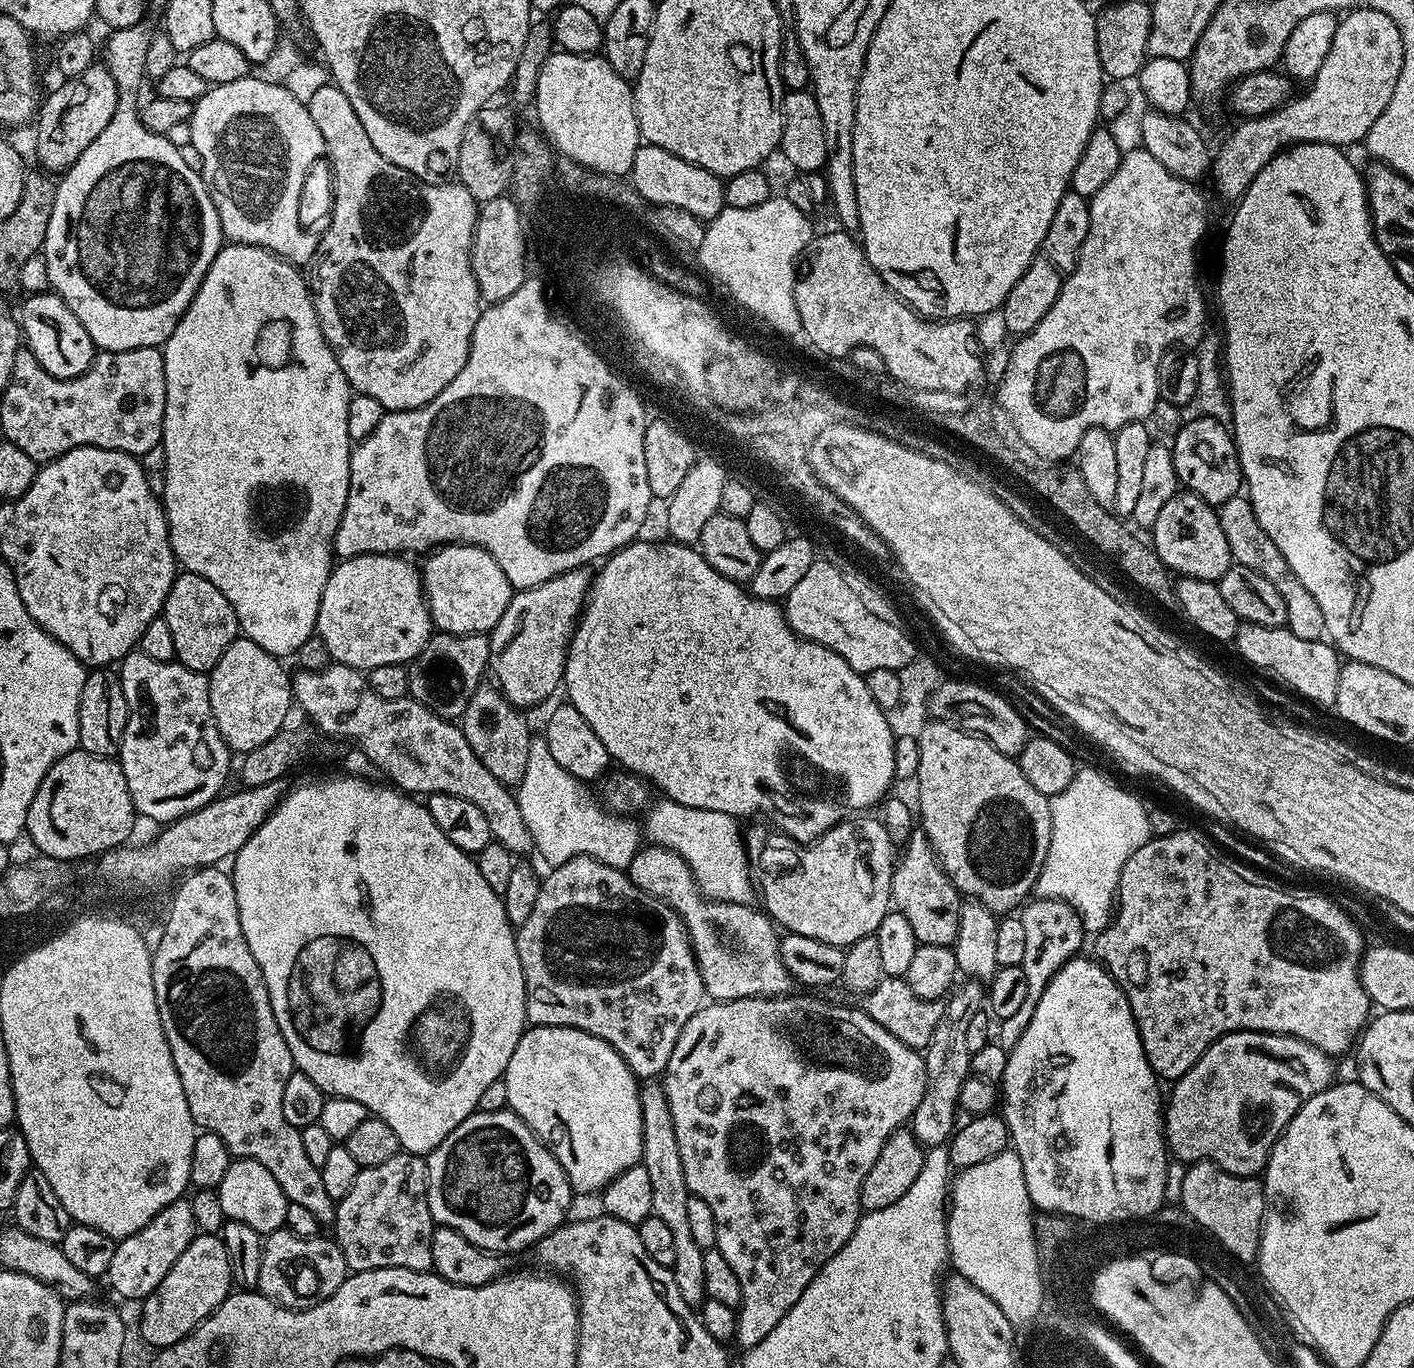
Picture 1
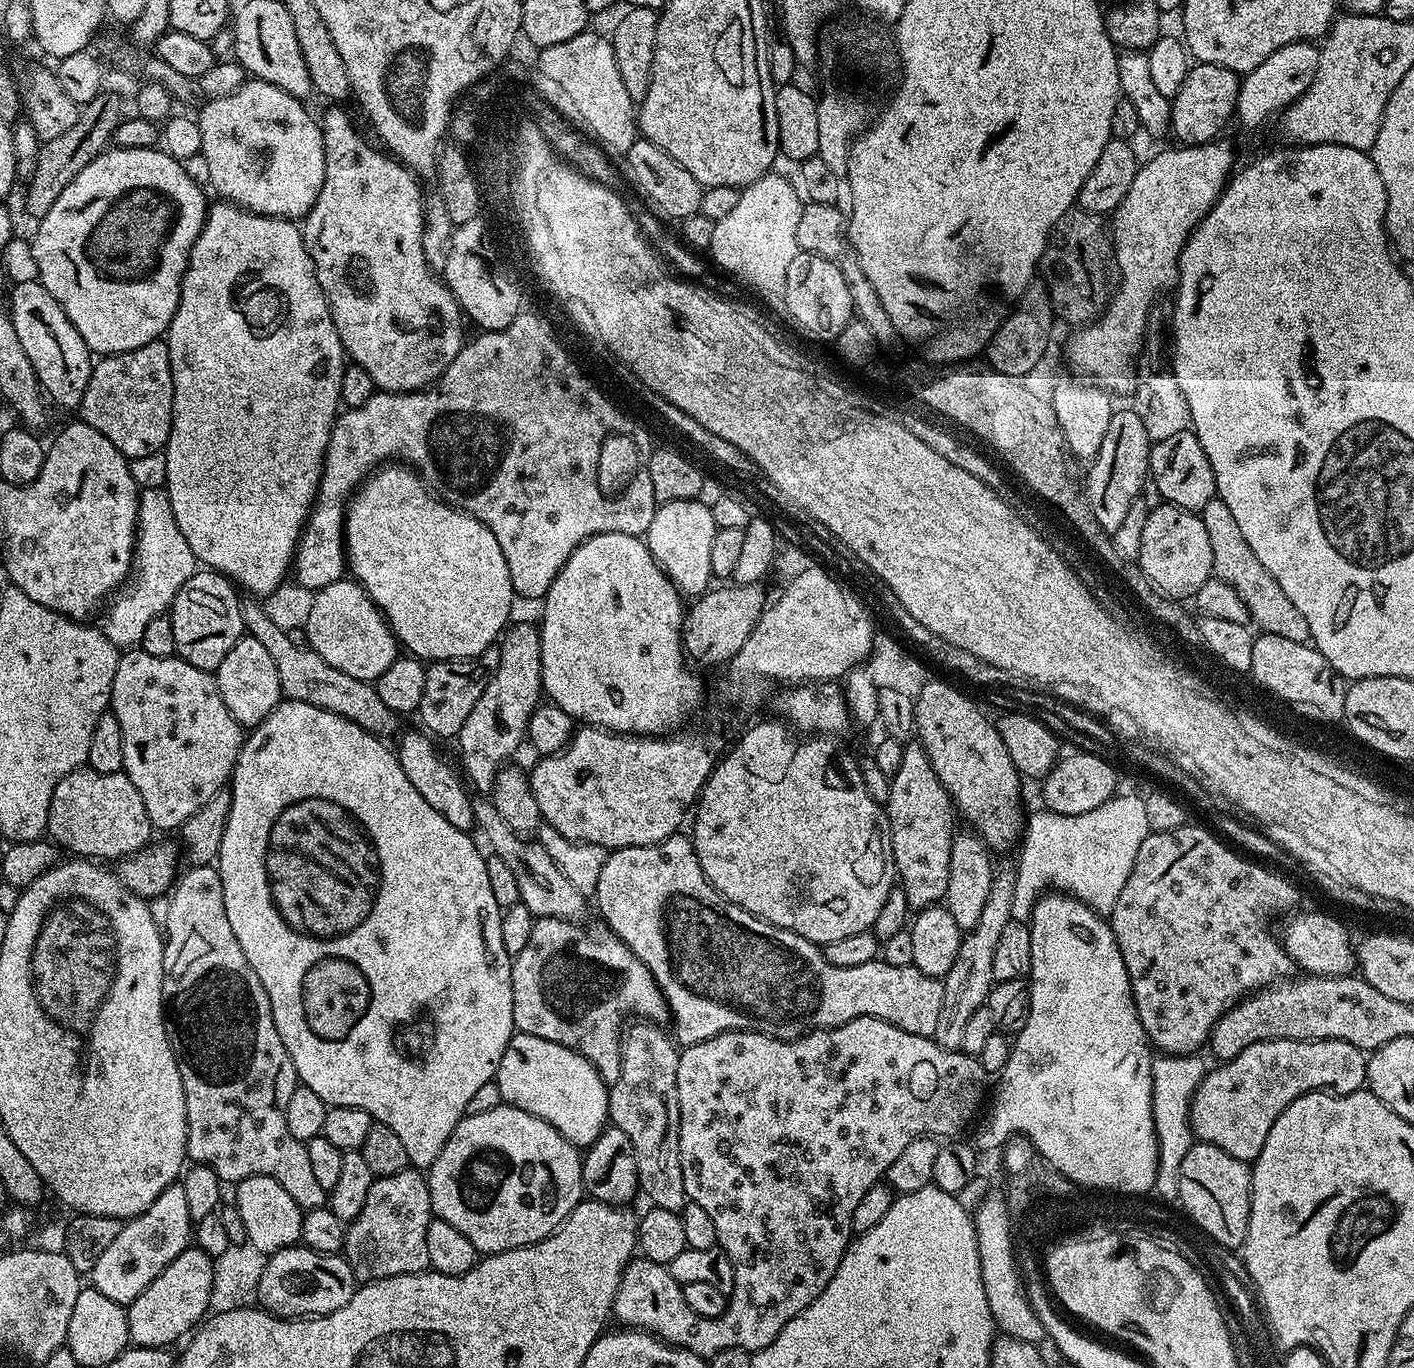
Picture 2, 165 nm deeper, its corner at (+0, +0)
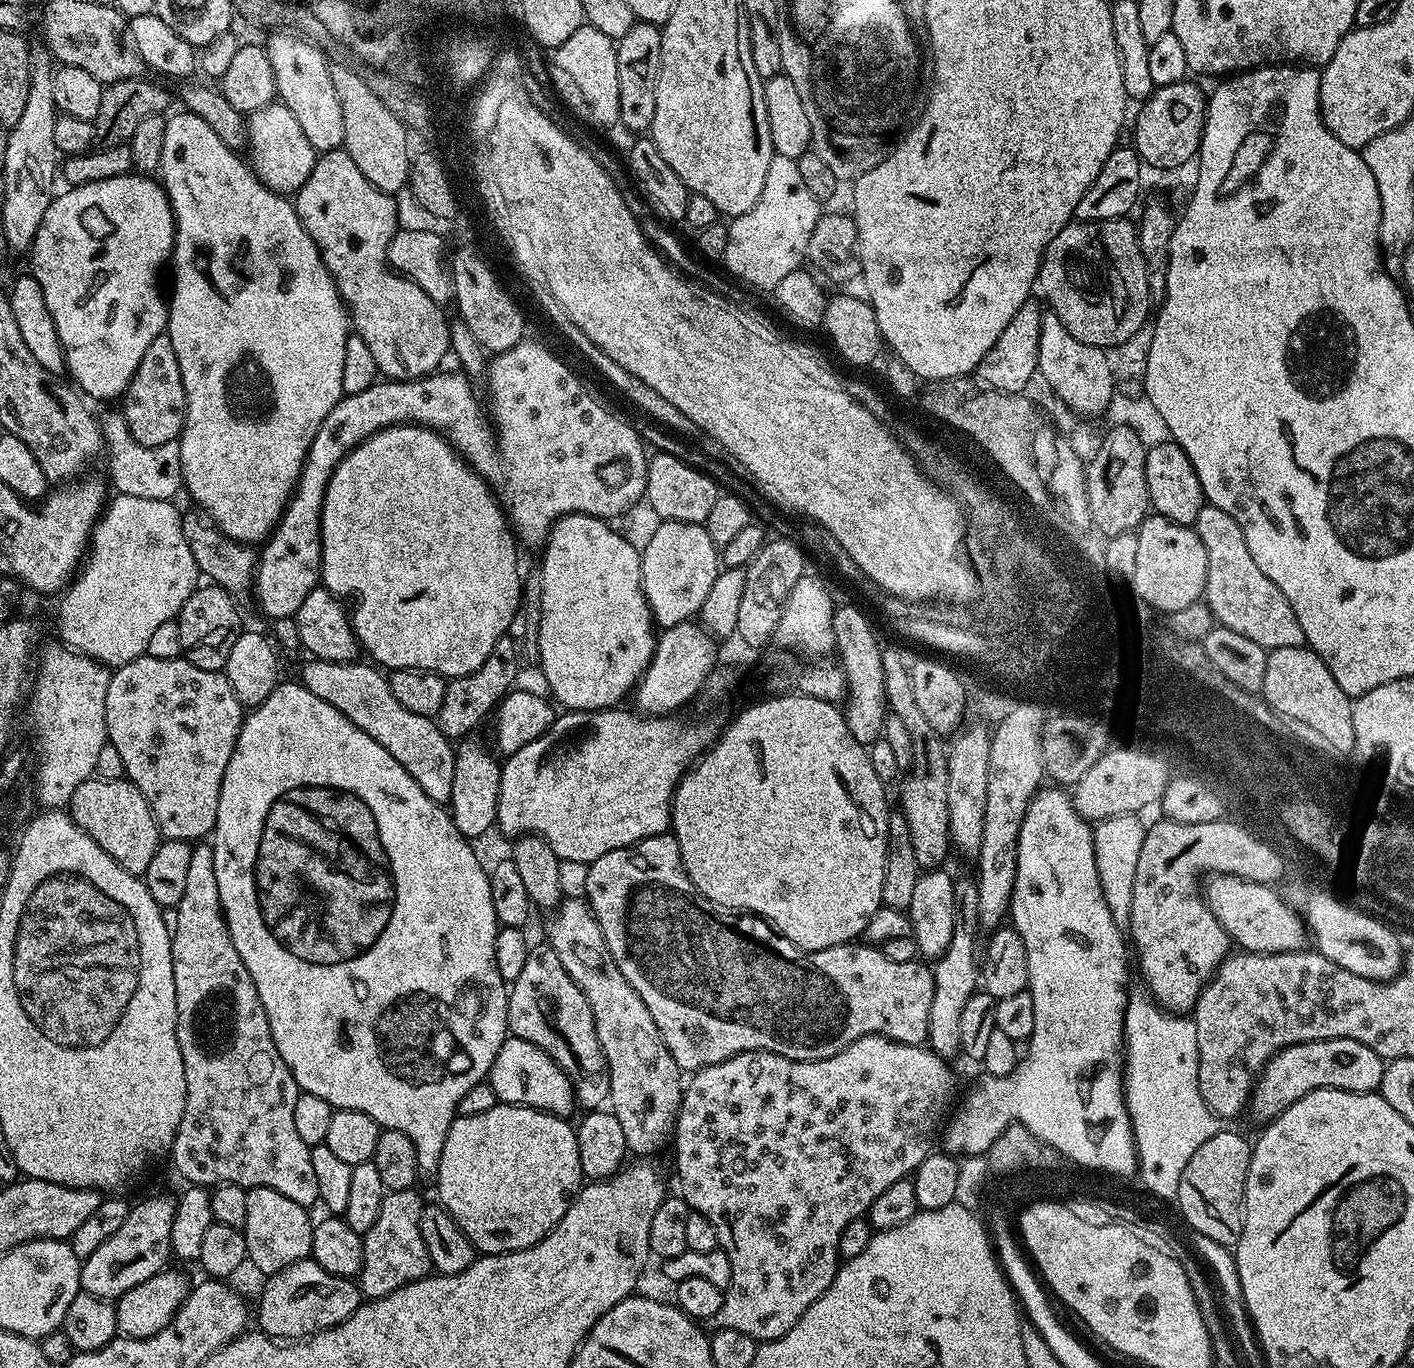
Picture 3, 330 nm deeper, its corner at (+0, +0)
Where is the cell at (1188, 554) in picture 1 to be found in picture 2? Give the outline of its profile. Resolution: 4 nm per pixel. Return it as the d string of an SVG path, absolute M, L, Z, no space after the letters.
M1160 502L1149 511L1146 518L1146 527L1142 529L1142 550L1140 551L1139 566L1148 575L1154 587L1165 592L1173 600L1181 602L1195 597L1196 591L1213 575L1212 555L1210 554L1210 538L1206 535L1206 526L1195 512L1187 512L1185 508L1179 508L1167 502Z

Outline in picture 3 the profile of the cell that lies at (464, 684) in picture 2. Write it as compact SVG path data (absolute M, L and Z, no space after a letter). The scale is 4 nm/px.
M506 635L496 643L496 648L482 662L478 670L465 676L451 677L446 683L446 698L442 698L442 710L434 718L440 725L442 734L453 742L463 741L471 737L472 732L484 719L489 719L490 713L499 705L500 701L513 691L516 671L520 664L516 661L516 644L511 635Z

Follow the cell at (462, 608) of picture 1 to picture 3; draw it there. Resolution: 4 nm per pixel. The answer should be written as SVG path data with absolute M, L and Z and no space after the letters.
M394 424L390 428L384 428L380 432L376 432L370 439L361 442L354 451L350 453L346 459L341 462L334 470L334 474L328 483L328 489L324 492L324 509L322 510L322 518L320 519L320 541L322 542L322 558L320 559L320 580L323 587L327 588L333 596L337 598L345 598L349 596L352 599L350 603L350 619L352 629L356 635L356 641L360 643L361 649L365 653L369 652L373 656L371 659L375 661L381 669L395 670L398 668L414 668L422 672L436 672L439 676L451 678L454 676L465 676L474 670L478 670L482 666L482 662L486 662L486 658L490 658L490 654L496 648L496 643L501 638L509 635L508 627L512 624L512 619L516 616L516 611L520 608L520 564L516 561L516 548L518 549L518 541L508 523L508 517L505 509L499 500L496 499L491 488L470 464L467 463L452 449L448 441L443 436L439 436L433 432L431 428L422 428L419 424Z

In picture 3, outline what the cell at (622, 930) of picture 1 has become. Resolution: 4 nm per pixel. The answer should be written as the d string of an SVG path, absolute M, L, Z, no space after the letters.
M551 946L529 947L522 974L511 981L508 994L508 1031L538 1046L566 1073L572 1083L576 1103L584 1110L596 1110L608 1104L610 1074L600 1049L594 1014L583 990L562 970L558 954Z

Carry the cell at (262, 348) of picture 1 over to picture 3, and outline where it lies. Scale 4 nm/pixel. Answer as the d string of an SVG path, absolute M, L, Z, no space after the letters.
M180 110L177 116L169 115L167 122L166 142L162 142L160 172L164 176L162 187L168 194L172 216L176 219L176 243L172 246L170 257L172 296L170 292L166 334L170 338L170 346L174 346L178 370L182 370L182 386L186 390L186 418L178 437L182 488L185 493L192 495L193 502L197 504L193 505L203 510L217 528L240 544L256 546L267 541L280 523L280 515L288 505L292 489L298 482L304 459L310 450L310 442L314 442L318 426L326 422L326 414L334 410L334 406L344 395L342 361L350 335L350 317L324 259L320 257L316 244L298 218L295 203L287 195L266 187L246 163L245 157L228 148L226 142L222 142L222 138L218 138L218 134L214 134L214 130L210 130L210 126L206 126L206 122L193 112Z

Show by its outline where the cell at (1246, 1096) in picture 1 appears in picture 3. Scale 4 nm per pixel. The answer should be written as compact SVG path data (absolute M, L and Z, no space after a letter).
M1334 1038L1333 1040L1315 1040L1305 1044L1295 1044L1289 1048L1283 1048L1277 1056L1272 1056L1254 1080L1250 1112L1253 1112L1263 1122L1271 1122L1282 1115L1286 1109L1298 1098L1310 1094L1314 1090L1333 1088L1334 1090L1346 1090L1347 1092L1376 1092L1382 1082L1382 1074L1386 1062L1370 1046L1362 1046L1362 1042L1354 1042L1350 1038Z

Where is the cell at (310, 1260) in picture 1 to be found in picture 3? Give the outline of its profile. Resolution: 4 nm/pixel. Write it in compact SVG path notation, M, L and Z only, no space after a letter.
M311 1258L278 1270L263 1282L259 1331L265 1336L283 1338L288 1342L300 1342L333 1328L350 1318L350 1314L354 1314L354 1310L358 1310L362 1303L362 1293L355 1279L330 1274Z

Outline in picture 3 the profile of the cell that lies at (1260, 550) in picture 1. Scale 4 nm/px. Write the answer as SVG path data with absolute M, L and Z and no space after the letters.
M1205 503L1202 510L1198 510L1198 518L1194 525L1198 538L1202 538L1202 546L1206 546L1206 586L1204 587L1203 599L1206 601L1209 610L1212 612L1215 623L1221 628L1234 630L1236 634L1243 634L1253 642L1258 642L1258 646L1267 648L1285 648L1294 646L1295 648L1305 647L1306 641L1302 634L1302 626L1298 626L1298 618L1282 590L1262 574L1262 569L1258 567L1258 562L1254 562L1254 557L1250 555L1250 549L1246 547L1246 538L1242 534L1242 526L1226 514L1218 506Z

